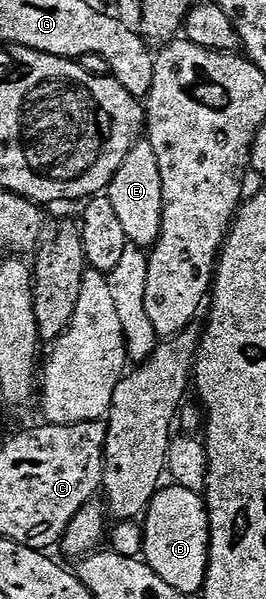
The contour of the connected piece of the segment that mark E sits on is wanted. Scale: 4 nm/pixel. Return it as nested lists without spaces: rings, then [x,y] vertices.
[[[140,139],[129,151],[125,163],[113,175],[105,195],[117,210],[121,228],[125,230],[128,242],[142,250],[150,250],[157,243],[163,222],[163,196],[161,195],[161,167],[157,163],[157,151],[153,151],[150,141]]]

